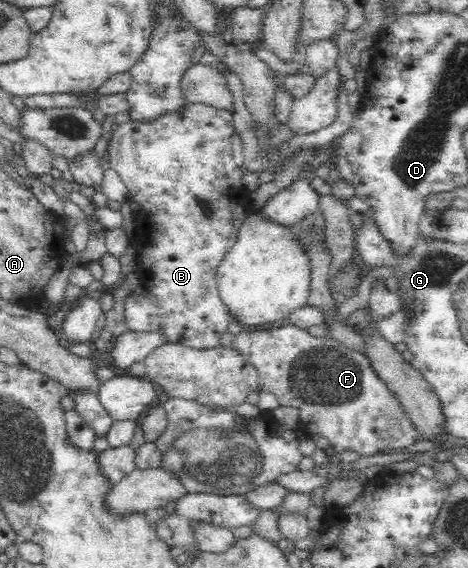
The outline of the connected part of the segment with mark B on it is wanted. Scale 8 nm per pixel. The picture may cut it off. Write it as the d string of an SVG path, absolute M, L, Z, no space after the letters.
M187 103L182 109L168 111L168 113L160 115L158 119L152 119L152 121L126 120L117 125L114 124L111 132L112 135L108 139L107 165L118 174L122 183L128 188L130 199L138 201L141 208L146 211L146 219L144 219L144 231L146 231L144 245L146 247L140 249L140 263L138 263L138 270L135 271L138 279L140 278L140 281L142 281L142 291L139 294L129 294L126 303L123 305L123 314L128 332L164 330L170 343L190 346L200 350L220 346L221 337L227 331L228 324L233 317L229 313L226 304L221 300L218 282L216 281L216 271L228 251L236 245L240 227L243 225L244 219L248 217L248 209L242 203L236 203L236 199L238 199L236 193L242 191L241 179L247 173L247 169L243 142L238 128L234 126L233 114L211 106Z

